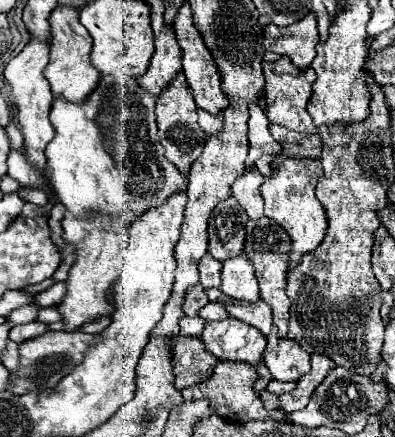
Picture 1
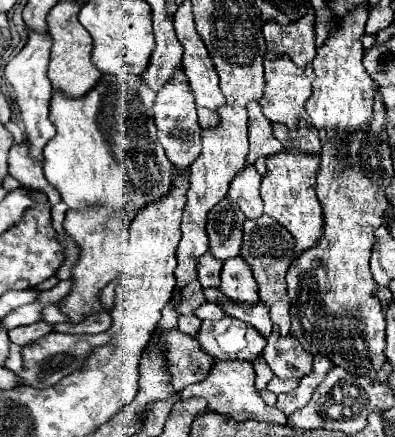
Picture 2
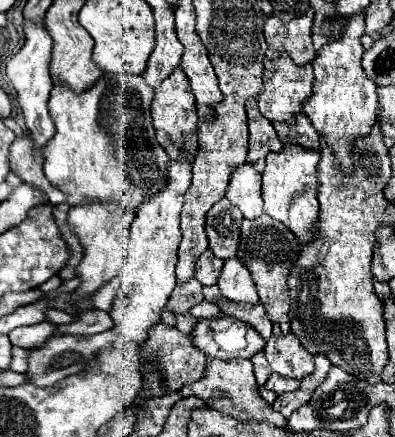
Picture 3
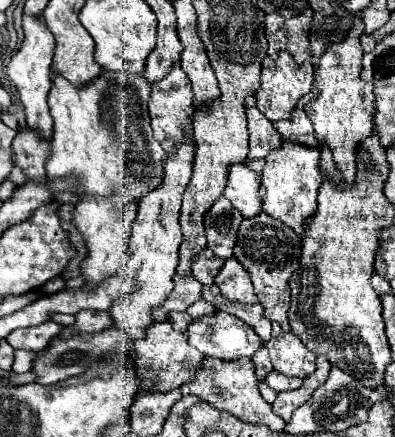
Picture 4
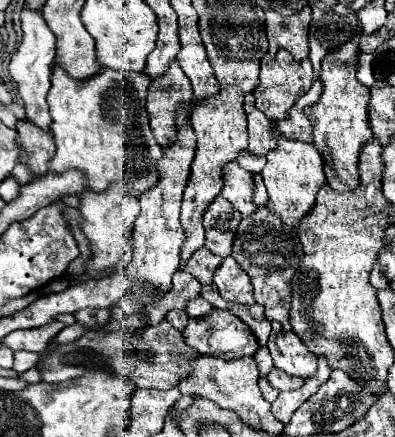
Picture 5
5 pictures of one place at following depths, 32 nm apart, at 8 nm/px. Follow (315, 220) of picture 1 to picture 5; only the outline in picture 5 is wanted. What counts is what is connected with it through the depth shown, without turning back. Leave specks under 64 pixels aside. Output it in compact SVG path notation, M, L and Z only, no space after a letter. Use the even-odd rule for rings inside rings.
M276 132L278 148L266 154L268 164L262 170L262 180L268 188L268 210L276 214L284 224L298 228L302 216L306 216L314 202L316 202L316 192L320 186L326 184L326 176L322 170L322 156L316 146L308 146L304 142L288 140L282 134Z

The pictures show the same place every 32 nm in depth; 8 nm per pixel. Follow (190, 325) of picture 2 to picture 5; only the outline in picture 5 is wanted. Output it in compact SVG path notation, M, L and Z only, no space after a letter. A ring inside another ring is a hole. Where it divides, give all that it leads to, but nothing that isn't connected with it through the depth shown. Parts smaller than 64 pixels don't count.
M172 310L172 312L168 312L166 320L168 320L176 330L184 330L184 326L188 324L190 318L188 318L186 312L176 312L176 310Z

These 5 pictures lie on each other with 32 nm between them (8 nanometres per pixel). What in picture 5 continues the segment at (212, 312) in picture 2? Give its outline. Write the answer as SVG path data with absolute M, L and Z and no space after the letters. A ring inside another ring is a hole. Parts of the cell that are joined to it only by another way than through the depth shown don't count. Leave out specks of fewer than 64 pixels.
M196 298L196 300L192 300L192 304L188 304L188 308L186 308L186 312L188 312L190 318L202 318L202 316L210 314L212 310L214 310L214 306L208 304L204 298Z

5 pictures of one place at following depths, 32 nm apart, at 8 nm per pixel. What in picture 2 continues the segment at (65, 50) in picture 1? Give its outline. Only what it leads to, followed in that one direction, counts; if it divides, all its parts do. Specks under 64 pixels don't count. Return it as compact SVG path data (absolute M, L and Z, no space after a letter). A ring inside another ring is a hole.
M58 2L48 14L48 32L52 38L52 54L48 64L48 78L52 82L52 90L64 92L70 98L80 98L88 94L100 80L102 72L92 64L92 36L78 22L80 2Z

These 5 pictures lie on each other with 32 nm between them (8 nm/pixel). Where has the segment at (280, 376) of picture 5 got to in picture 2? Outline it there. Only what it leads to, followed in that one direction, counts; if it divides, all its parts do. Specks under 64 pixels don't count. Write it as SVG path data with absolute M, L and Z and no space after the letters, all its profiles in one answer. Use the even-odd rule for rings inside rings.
M272 378L266 388L274 394L284 394L284 392L292 392L296 388L296 384L298 384L296 380L276 380L276 378Z

